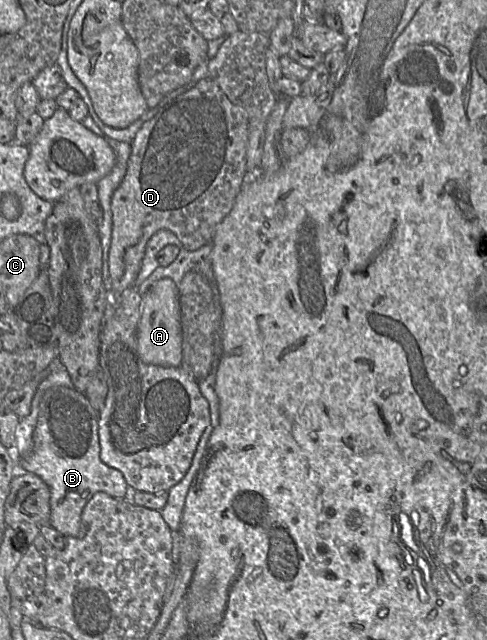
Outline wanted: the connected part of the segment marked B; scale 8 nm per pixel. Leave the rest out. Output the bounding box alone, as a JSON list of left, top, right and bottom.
[18,386,141,538]

